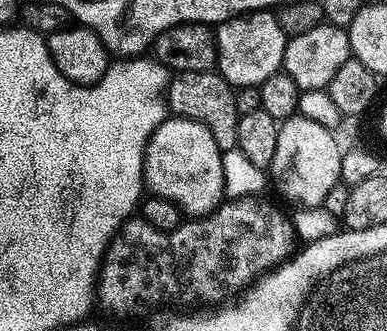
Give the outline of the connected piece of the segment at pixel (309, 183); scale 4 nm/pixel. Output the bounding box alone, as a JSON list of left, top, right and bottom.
[269,115,342,207]

